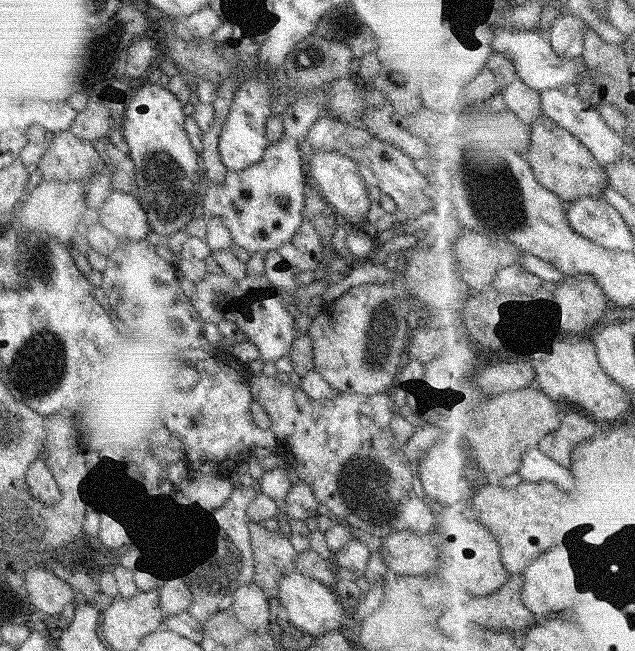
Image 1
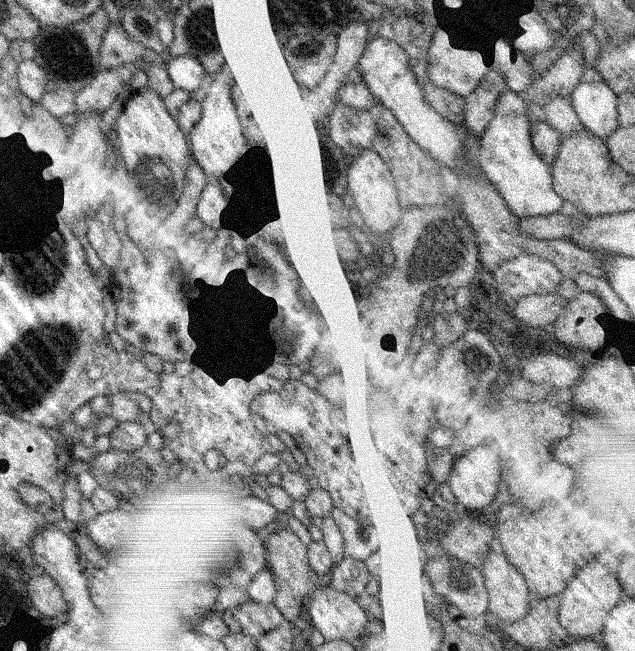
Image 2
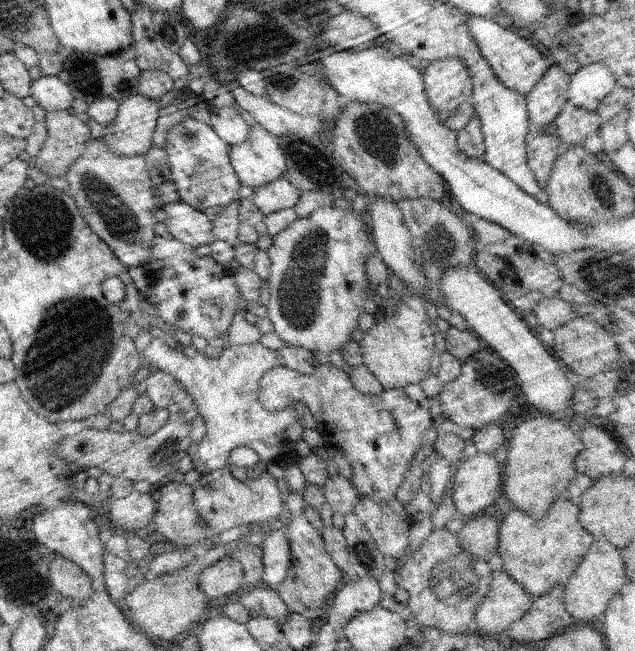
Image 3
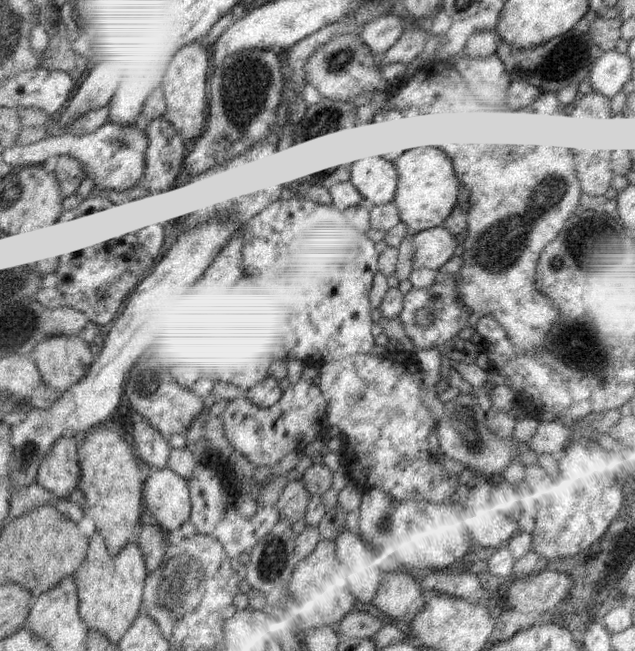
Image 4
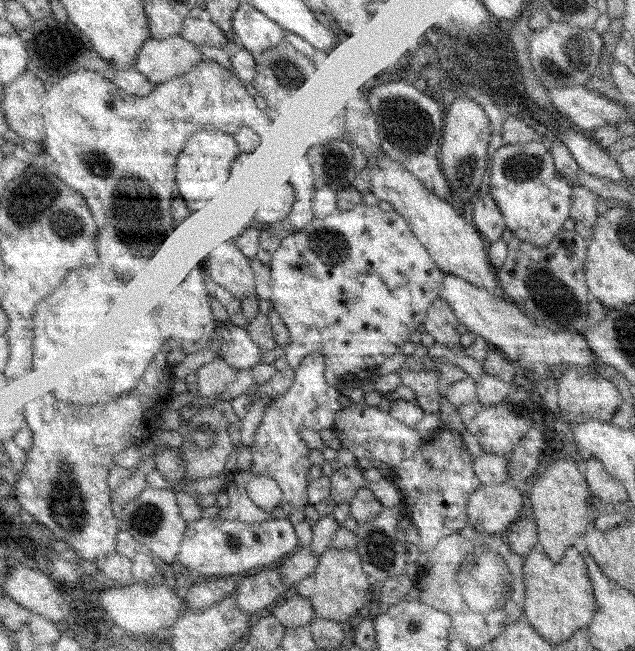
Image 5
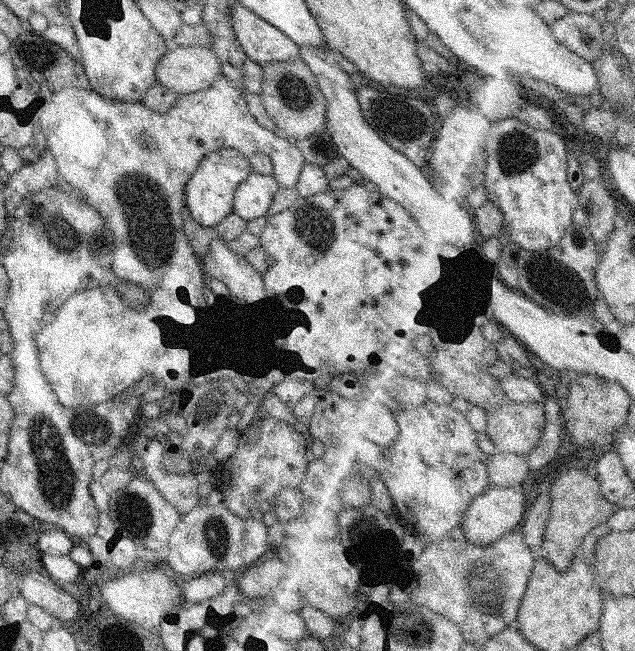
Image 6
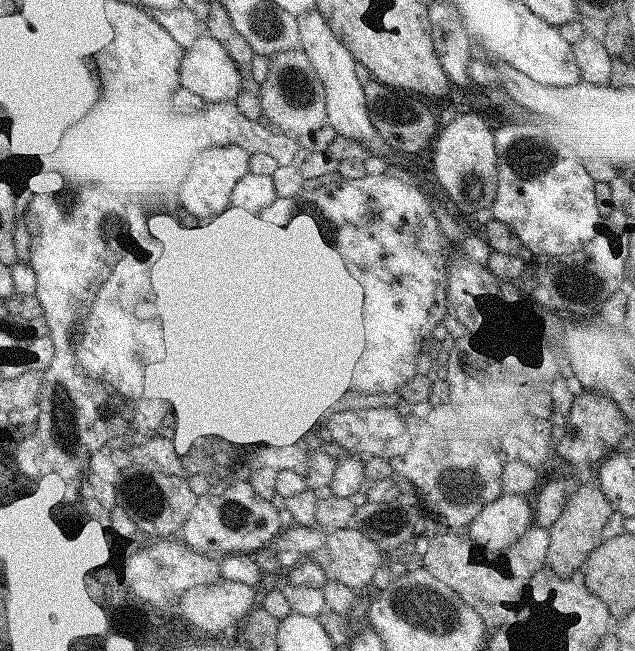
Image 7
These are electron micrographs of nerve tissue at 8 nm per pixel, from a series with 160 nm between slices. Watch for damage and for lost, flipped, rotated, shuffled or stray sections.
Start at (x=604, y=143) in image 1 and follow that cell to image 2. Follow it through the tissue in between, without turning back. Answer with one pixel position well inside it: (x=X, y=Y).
(x=597, y=106)

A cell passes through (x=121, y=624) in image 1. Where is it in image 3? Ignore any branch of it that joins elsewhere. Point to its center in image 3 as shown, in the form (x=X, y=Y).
(x=169, y=605)

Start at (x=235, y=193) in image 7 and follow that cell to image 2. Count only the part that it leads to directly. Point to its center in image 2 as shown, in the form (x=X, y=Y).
(x=216, y=144)

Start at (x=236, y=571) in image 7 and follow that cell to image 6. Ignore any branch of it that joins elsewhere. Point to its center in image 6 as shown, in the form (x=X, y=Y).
(x=210, y=585)

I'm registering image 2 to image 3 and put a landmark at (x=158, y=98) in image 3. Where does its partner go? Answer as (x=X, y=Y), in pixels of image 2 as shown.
(x=134, y=85)

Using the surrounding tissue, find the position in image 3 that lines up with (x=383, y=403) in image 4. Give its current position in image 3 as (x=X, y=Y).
(x=262, y=395)

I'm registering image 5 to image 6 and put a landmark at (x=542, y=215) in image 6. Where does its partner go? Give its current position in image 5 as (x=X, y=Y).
(x=548, y=227)

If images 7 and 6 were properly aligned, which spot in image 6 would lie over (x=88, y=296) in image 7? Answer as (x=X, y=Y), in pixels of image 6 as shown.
(x=72, y=306)

